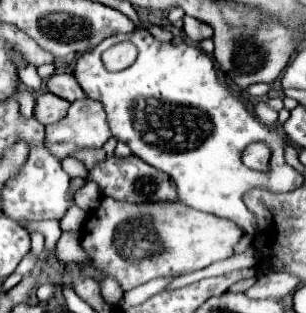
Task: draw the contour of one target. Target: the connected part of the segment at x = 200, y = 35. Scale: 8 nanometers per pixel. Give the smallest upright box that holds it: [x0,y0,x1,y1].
[183,17,213,43]

